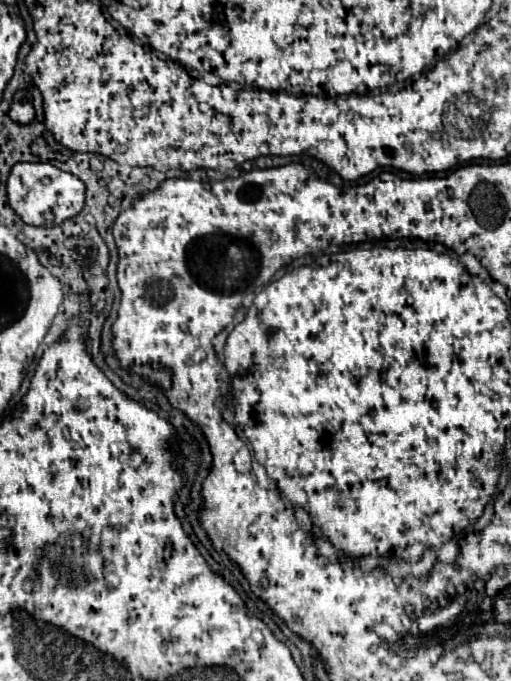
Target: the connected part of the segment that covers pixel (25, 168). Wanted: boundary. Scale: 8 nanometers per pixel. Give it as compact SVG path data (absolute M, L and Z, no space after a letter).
M16 163L6 181L8 205L28 225L50 227L78 215L84 207L84 183L50 163Z

